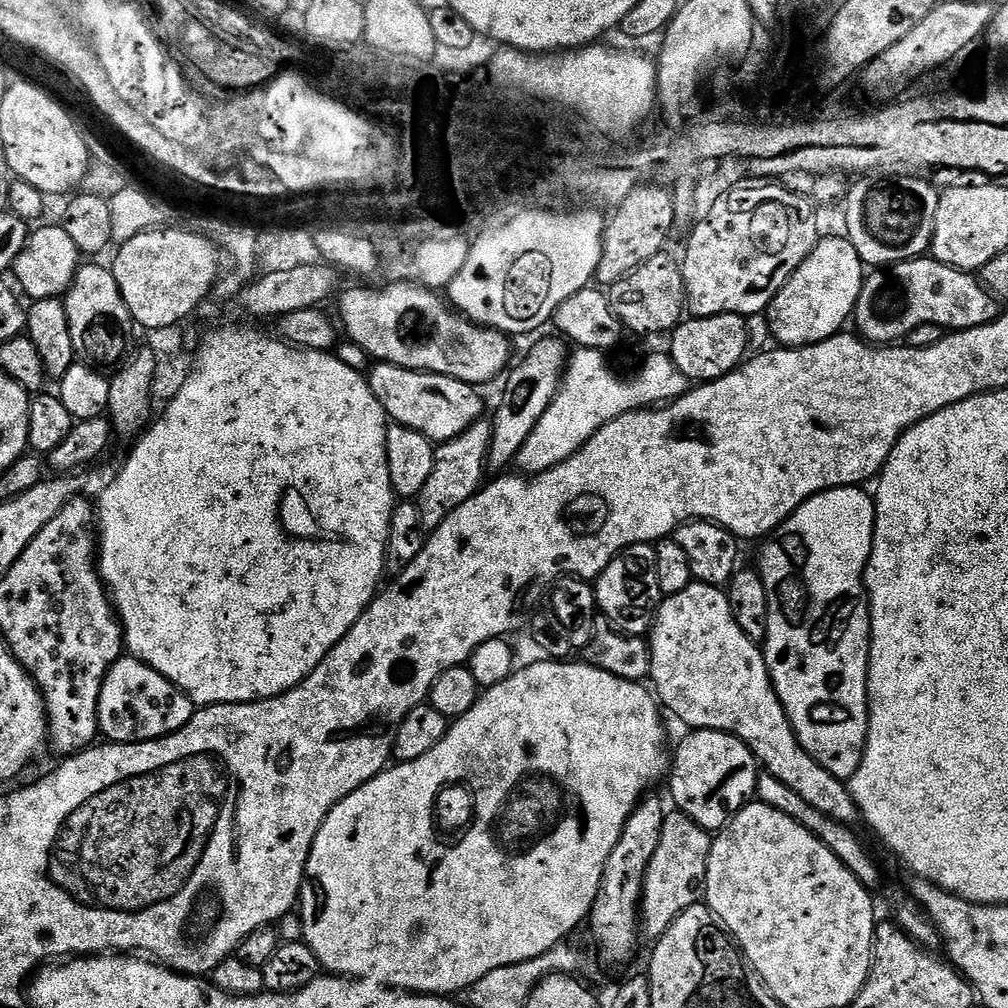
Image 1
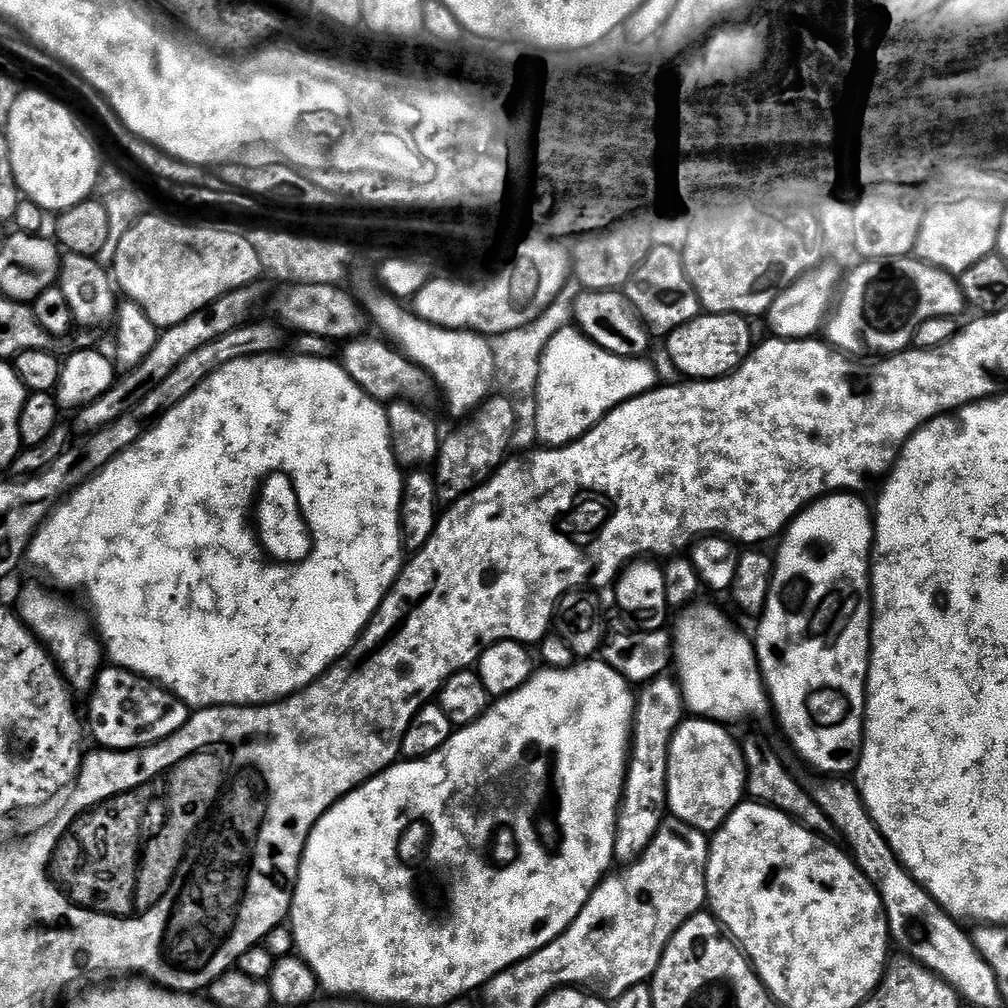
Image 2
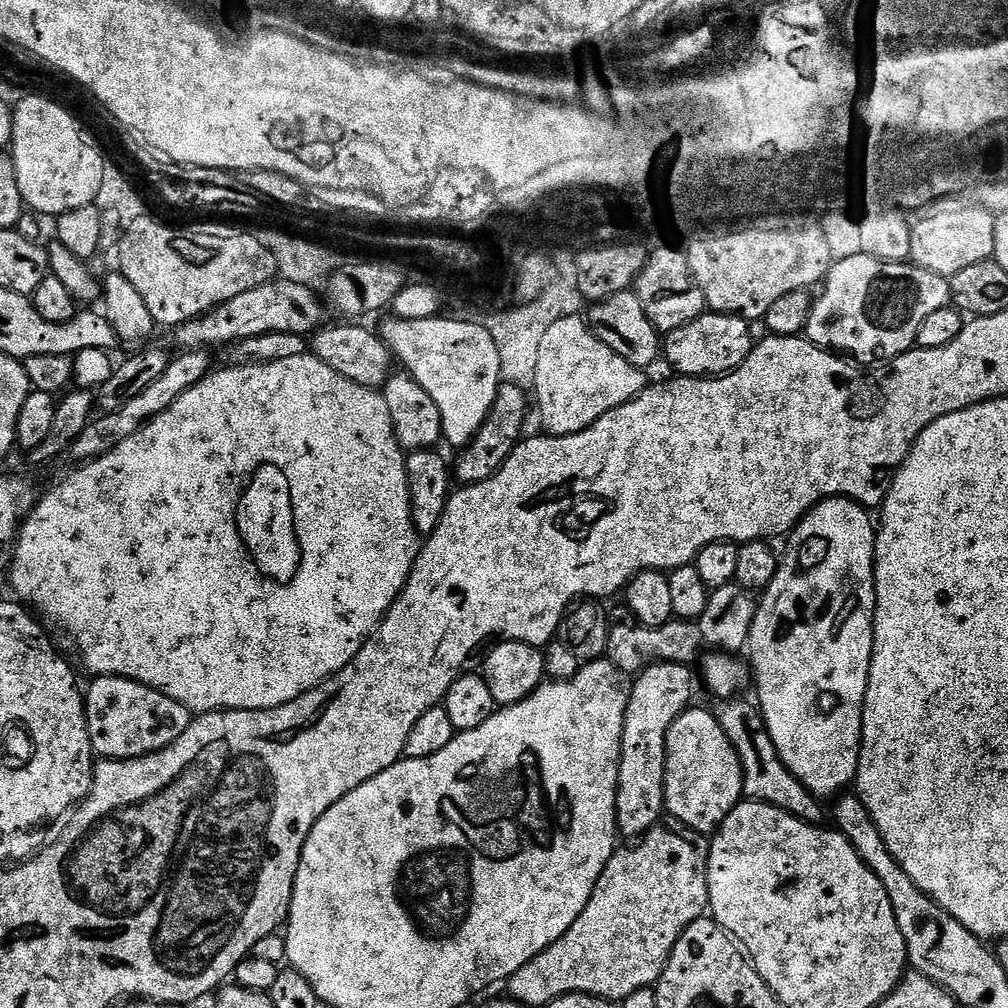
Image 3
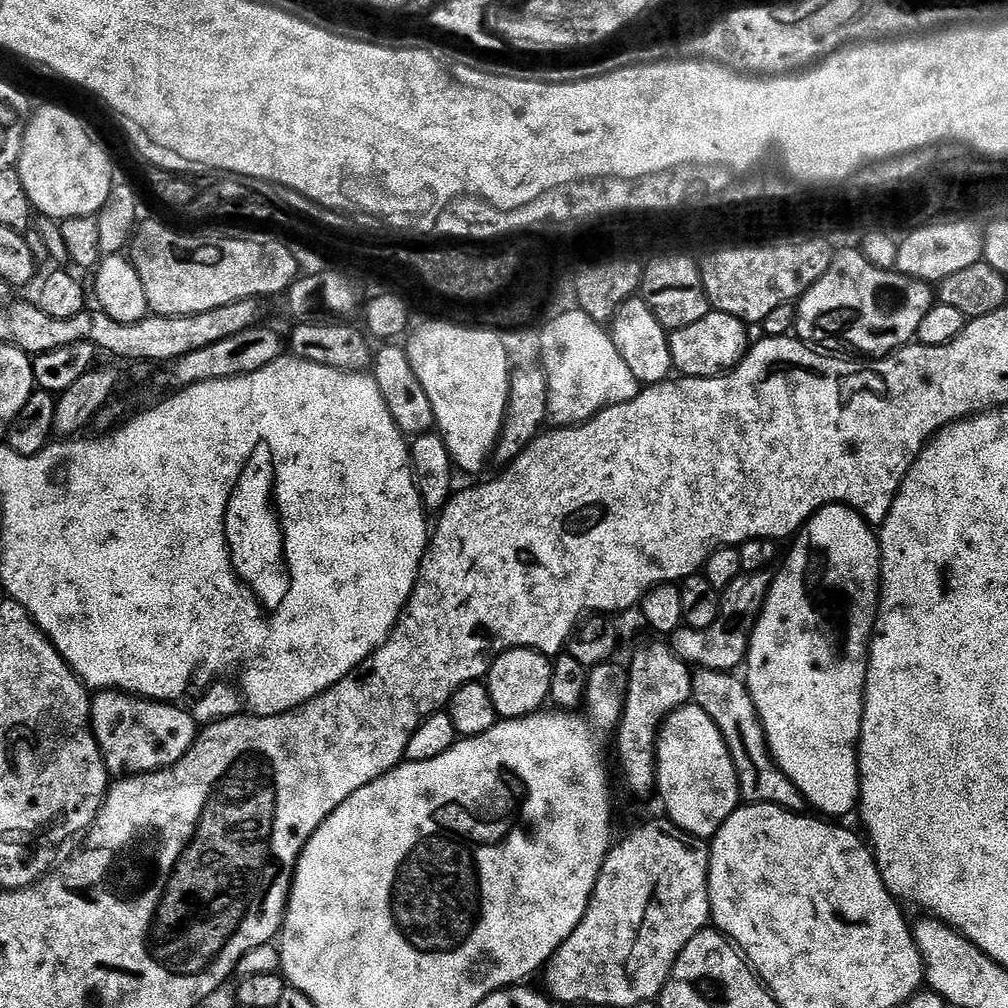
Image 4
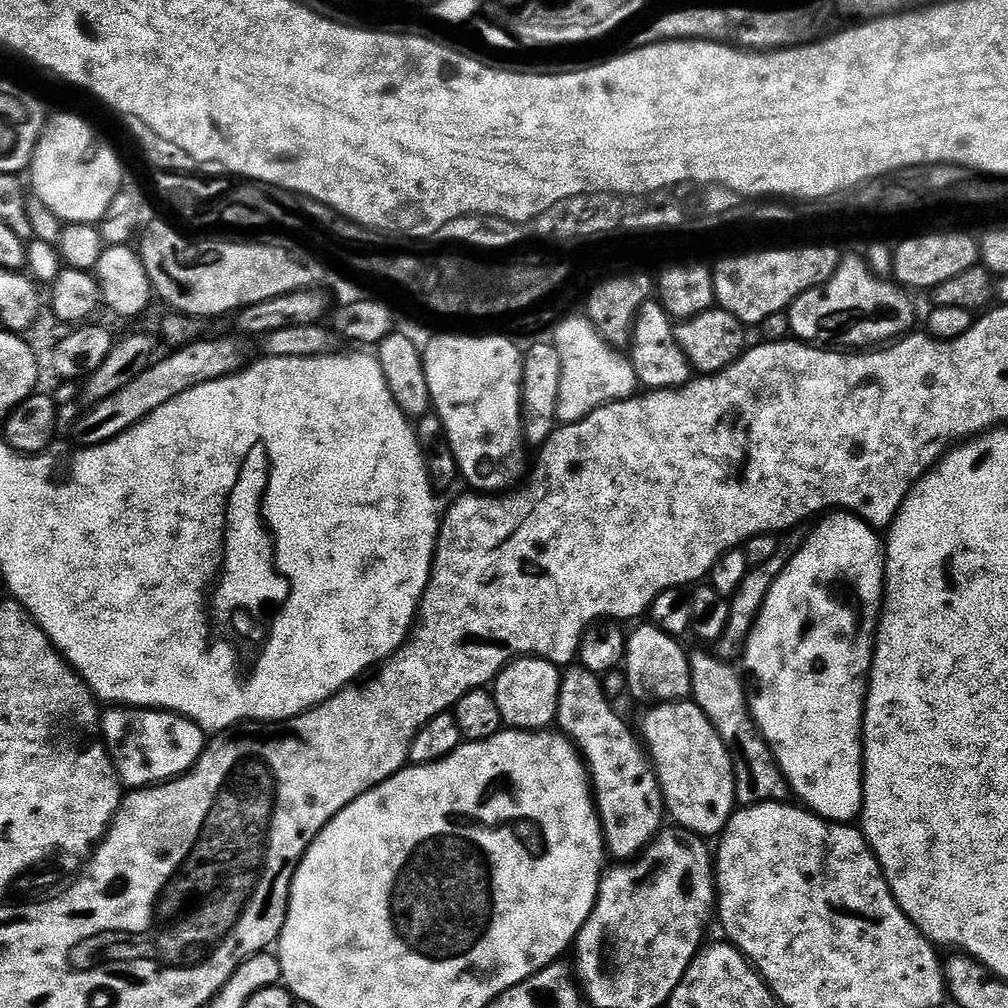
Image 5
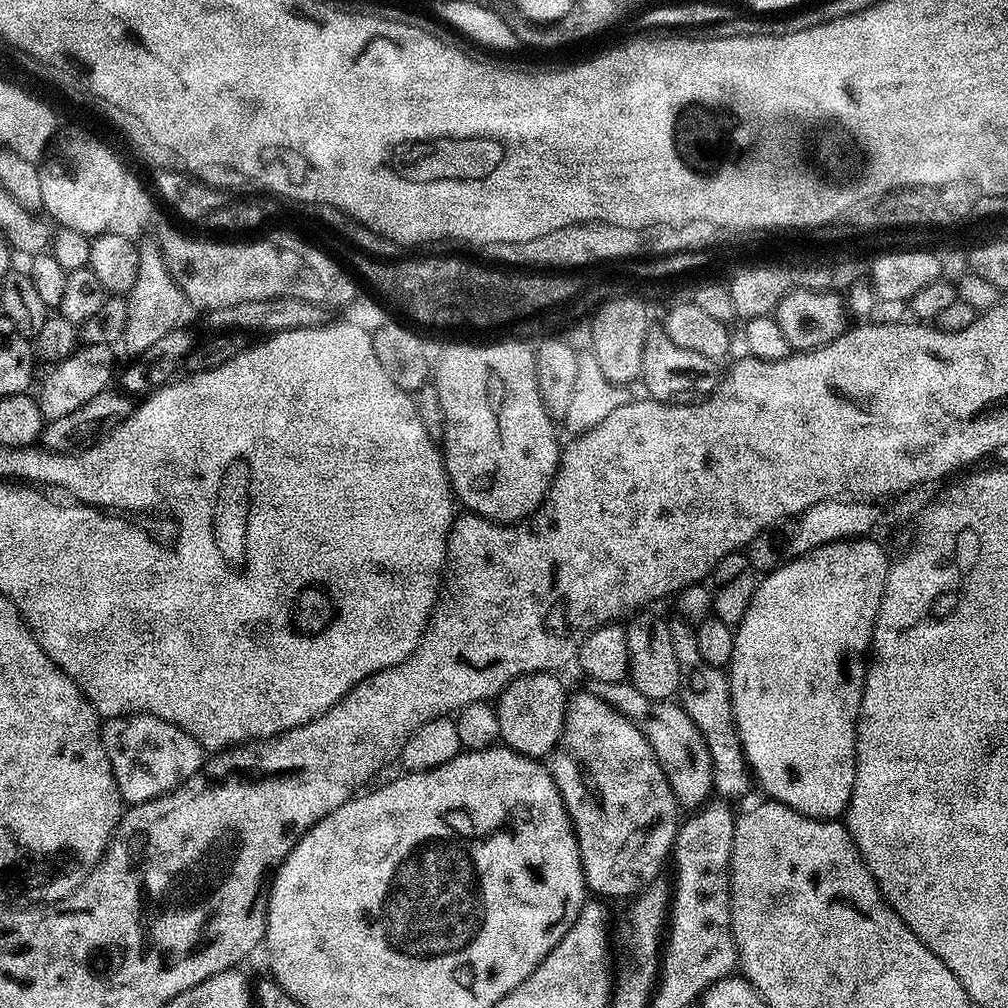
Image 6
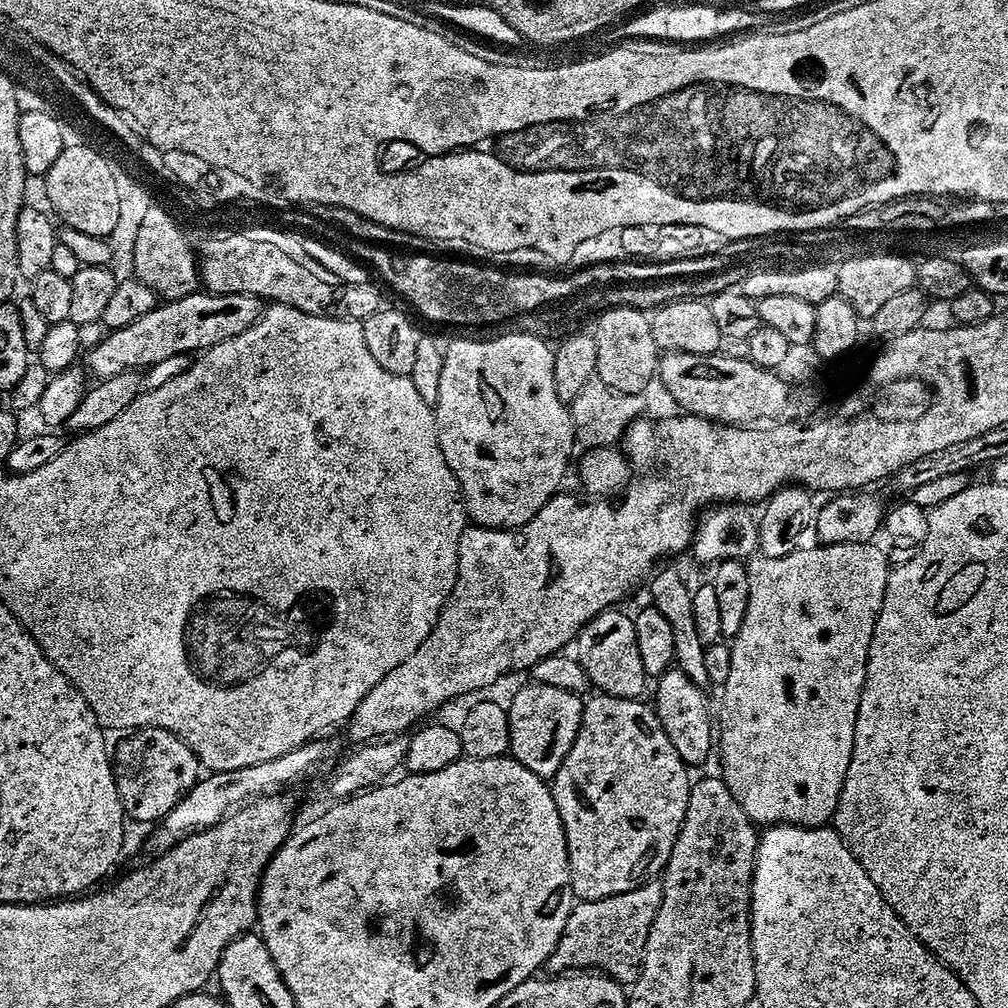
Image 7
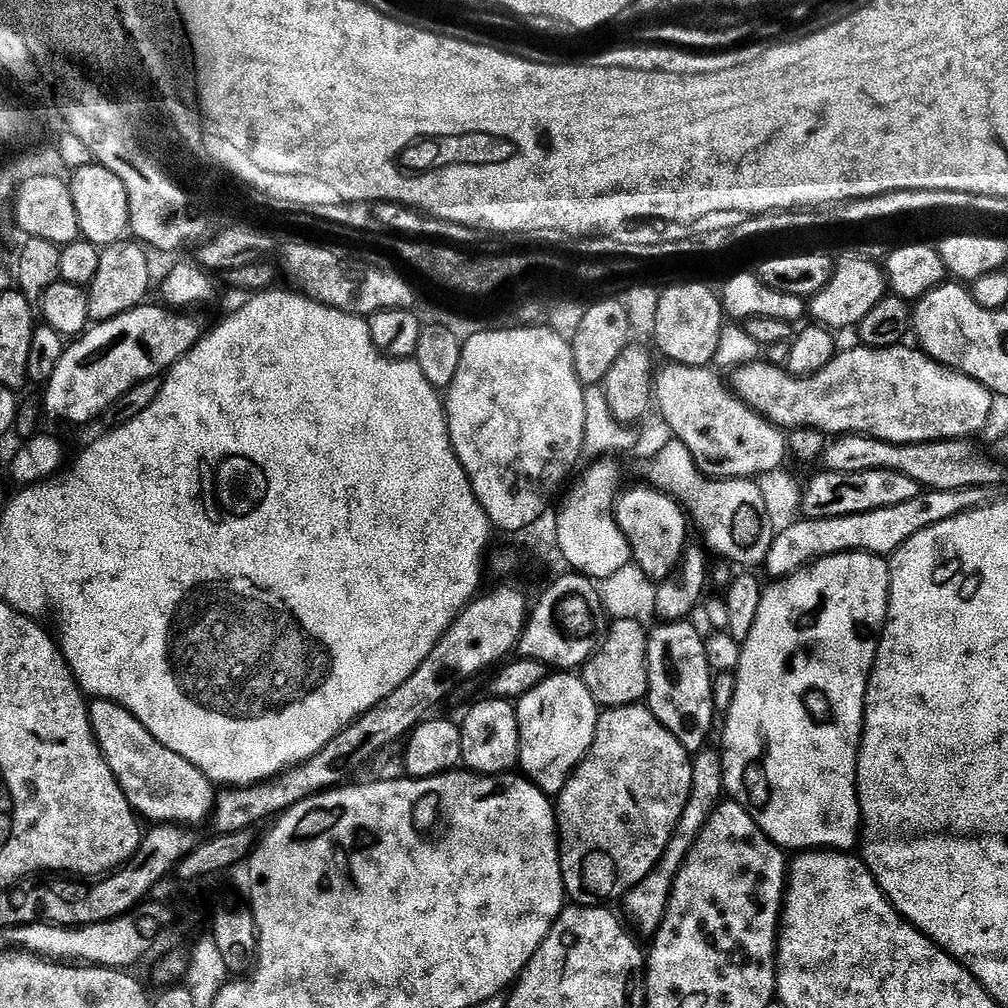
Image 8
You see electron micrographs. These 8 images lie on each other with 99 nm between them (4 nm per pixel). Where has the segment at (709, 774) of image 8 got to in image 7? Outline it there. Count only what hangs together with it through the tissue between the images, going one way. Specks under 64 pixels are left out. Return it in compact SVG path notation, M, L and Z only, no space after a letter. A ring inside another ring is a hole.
M653 878L632 892L614 898L577 903L566 922L564 937L558 942L556 954L550 961L551 971L563 974L573 970L603 970L625 986L635 984L644 967L650 926L654 926L654 918L658 918L663 897L663 883Z

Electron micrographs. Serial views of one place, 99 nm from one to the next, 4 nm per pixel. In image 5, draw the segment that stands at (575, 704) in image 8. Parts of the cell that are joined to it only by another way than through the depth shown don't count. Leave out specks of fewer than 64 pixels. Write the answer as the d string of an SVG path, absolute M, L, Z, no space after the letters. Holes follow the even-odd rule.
M521 656L519 660L511 660L498 673L490 691L498 702L498 714L502 714L504 728L518 732L543 732L556 724L558 714L558 694L560 693L561 669L548 660L537 656Z

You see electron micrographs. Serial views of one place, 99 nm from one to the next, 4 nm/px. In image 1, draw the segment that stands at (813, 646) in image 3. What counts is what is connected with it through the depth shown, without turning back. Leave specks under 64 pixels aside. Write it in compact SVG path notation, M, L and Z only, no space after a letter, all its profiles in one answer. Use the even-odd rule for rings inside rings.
M853 486L819 492L805 500L759 545L758 571L768 599L768 633L762 642L762 651L772 685L800 745L823 768L830 770L830 774L845 782L858 770L868 737L868 659L872 627L864 591L864 571L872 553L876 505L864 490Z

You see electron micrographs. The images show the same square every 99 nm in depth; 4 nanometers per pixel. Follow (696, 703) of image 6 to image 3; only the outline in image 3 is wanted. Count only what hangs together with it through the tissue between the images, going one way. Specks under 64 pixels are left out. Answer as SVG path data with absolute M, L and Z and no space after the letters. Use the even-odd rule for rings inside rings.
M721 699L717 703L720 705L714 708L714 715L716 721L724 727L724 732L736 748L738 758L744 767L744 796L752 802L781 808L782 811L799 820L805 820L808 824L823 825L826 812L820 809L821 801L780 761L778 750L764 726L764 718L760 715L759 707L755 703L747 704L740 699Z

